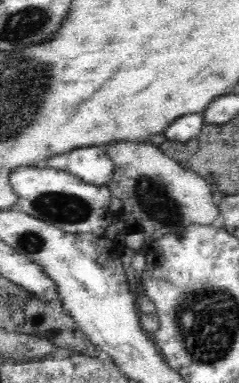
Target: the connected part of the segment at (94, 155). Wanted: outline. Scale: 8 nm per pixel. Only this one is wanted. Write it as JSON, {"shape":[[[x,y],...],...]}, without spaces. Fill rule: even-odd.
{"shape":[[[86,144],[71,151],[57,152],[45,157],[45,166],[65,170],[94,184],[105,184],[113,173],[114,165],[103,146]]]}

